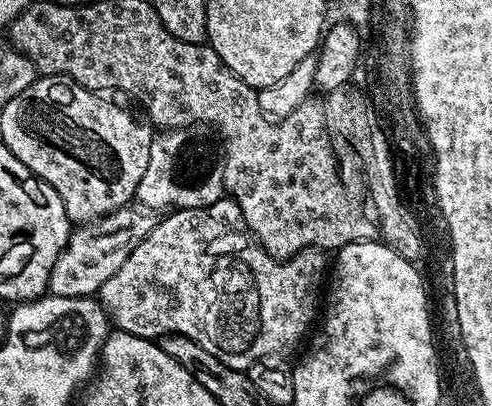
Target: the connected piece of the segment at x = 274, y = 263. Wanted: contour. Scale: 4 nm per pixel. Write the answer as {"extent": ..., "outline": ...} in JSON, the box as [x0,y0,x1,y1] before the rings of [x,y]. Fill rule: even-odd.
{"extent":[96,198,328,372],"outline":[[[223,198],[212,206],[204,206],[203,208],[180,208],[171,211],[167,216],[170,216],[167,220],[166,217],[159,219],[152,234],[148,234],[148,238],[144,238],[144,242],[140,242],[140,246],[136,246],[136,250],[132,250],[132,254],[128,254],[124,266],[120,266],[120,270],[116,270],[116,274],[112,274],[112,278],[108,278],[108,282],[104,282],[102,289],[96,293],[97,299],[106,309],[106,315],[112,321],[115,329],[143,336],[144,339],[152,341],[172,334],[183,336],[196,342],[196,345],[202,346],[208,354],[220,358],[220,362],[224,362],[224,366],[232,366],[232,370],[240,370],[241,372],[246,372],[254,364],[260,364],[277,357],[274,356],[277,352],[286,352],[293,344],[298,344],[305,338],[306,331],[309,330],[310,323],[314,320],[314,315],[316,315],[315,320],[319,315],[320,300],[318,304],[318,295],[321,292],[323,295],[322,279],[325,276],[327,279],[328,276],[327,253],[323,249],[305,248],[288,260],[277,260],[275,256],[268,255],[258,245],[257,240],[250,232],[250,227],[244,222],[244,214],[240,214],[240,206],[236,206],[236,202],[229,198]]]}

